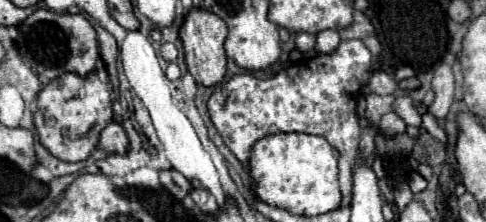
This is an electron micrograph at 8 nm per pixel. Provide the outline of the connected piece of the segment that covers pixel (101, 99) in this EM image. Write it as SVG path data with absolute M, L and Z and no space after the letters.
M96 71L88 73L86 77L62 73L60 77L52 79L38 93L38 111L34 113L34 125L40 143L62 161L84 161L96 149L100 131L112 121L110 91L110 85L100 81Z

